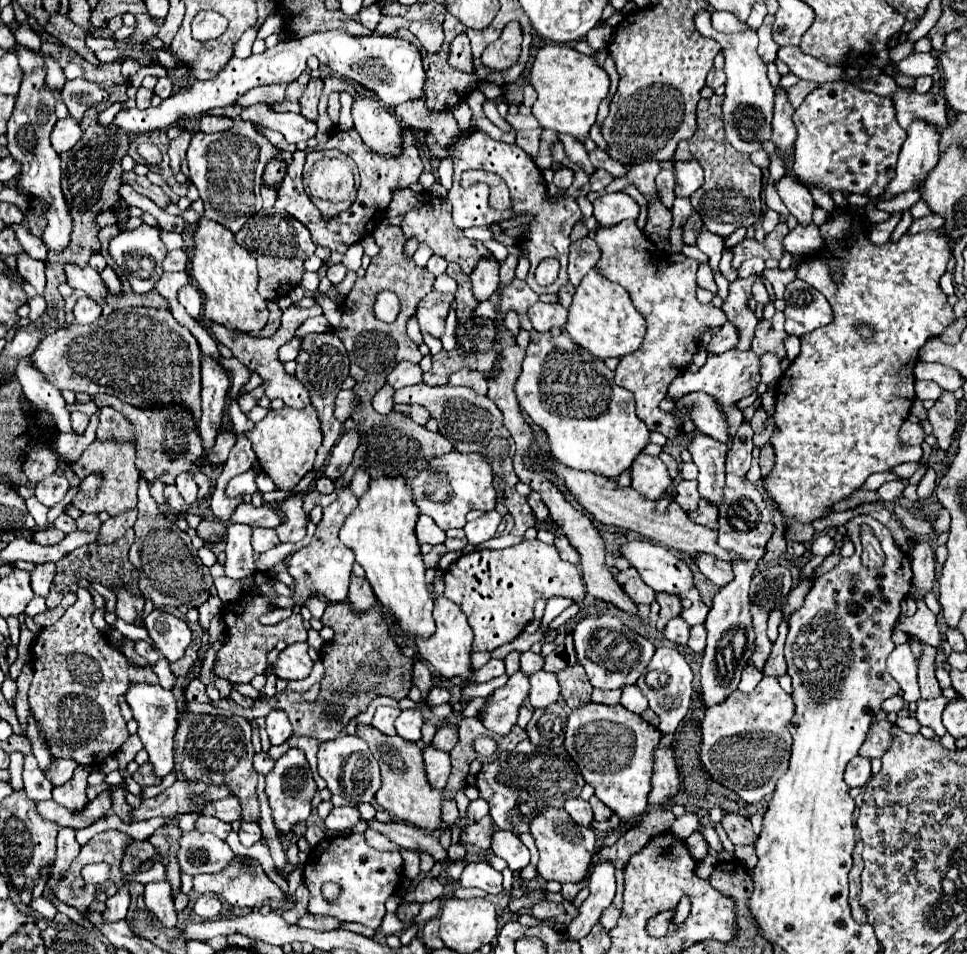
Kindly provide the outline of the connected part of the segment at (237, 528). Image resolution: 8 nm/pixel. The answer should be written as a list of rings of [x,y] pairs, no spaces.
[[[228,524],[228,530],[226,530],[226,562],[224,562],[224,574],[228,578],[242,580],[242,578],[254,574],[250,536],[252,536],[250,526]]]

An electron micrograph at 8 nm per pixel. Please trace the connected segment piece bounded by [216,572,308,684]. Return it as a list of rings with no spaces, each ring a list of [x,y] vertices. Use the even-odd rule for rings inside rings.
[[[254,574],[254,590],[250,594],[244,594],[238,602],[226,606],[224,610],[224,622],[228,628],[228,636],[224,646],[218,652],[218,666],[216,675],[220,678],[228,678],[232,683],[250,683],[255,676],[266,671],[267,654],[280,642],[280,640],[298,640],[304,642],[308,640],[308,632],[304,628],[304,620],[300,614],[292,614],[288,620],[278,622],[276,626],[262,626],[258,618],[264,612],[270,612],[272,606],[268,604],[268,596],[274,596],[274,588],[270,586],[270,576],[268,574]]]

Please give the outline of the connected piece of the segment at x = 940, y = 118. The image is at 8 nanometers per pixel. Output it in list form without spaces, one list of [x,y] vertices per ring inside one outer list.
[[[900,90],[900,94],[892,96],[892,102],[896,108],[896,120],[904,130],[916,118],[926,120],[934,124],[936,128],[948,126],[948,118],[946,118],[948,106],[946,106],[946,98],[942,92],[918,94],[912,90],[912,94],[908,94],[908,90]]]

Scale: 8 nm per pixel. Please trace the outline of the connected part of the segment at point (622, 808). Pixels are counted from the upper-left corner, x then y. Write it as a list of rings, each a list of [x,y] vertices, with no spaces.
[[[590,702],[572,710],[568,716],[564,748],[578,764],[584,780],[596,790],[596,796],[622,820],[630,820],[646,812],[654,766],[652,752],[658,740],[658,728],[644,722],[638,714],[628,712],[624,706]]]

